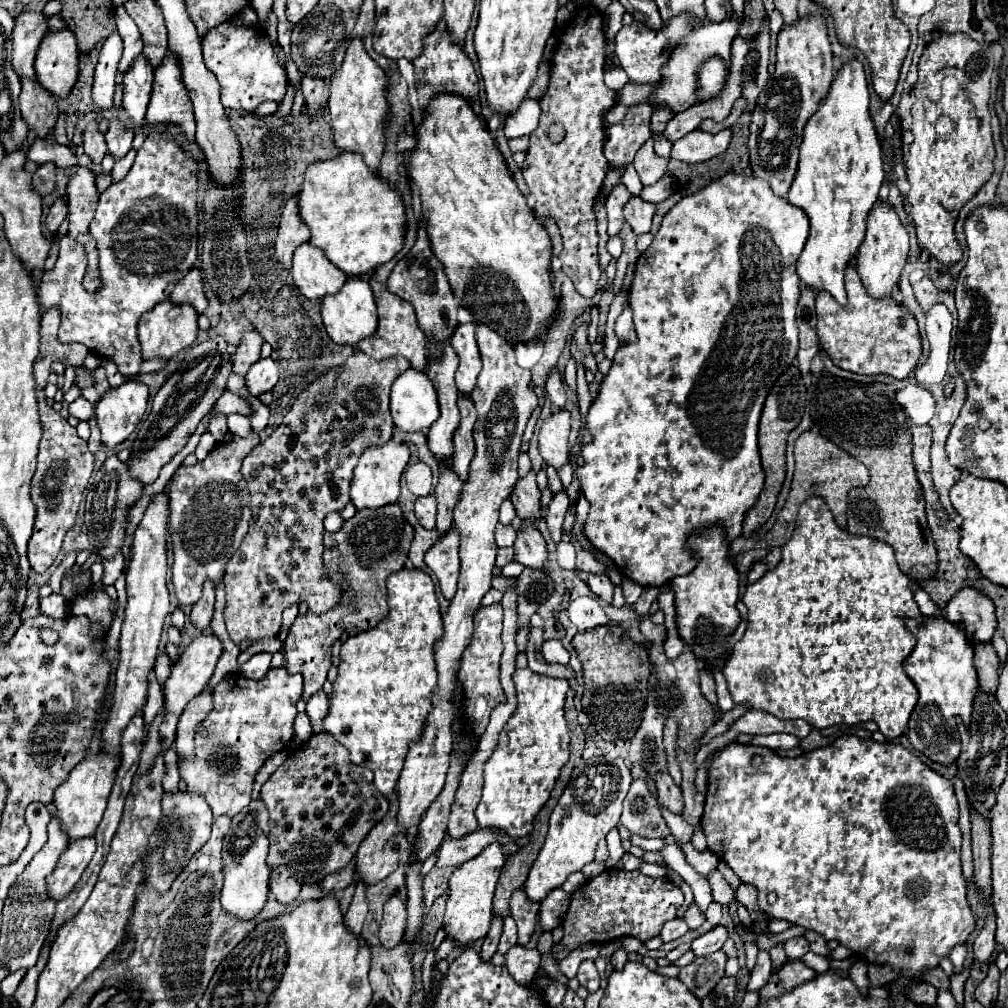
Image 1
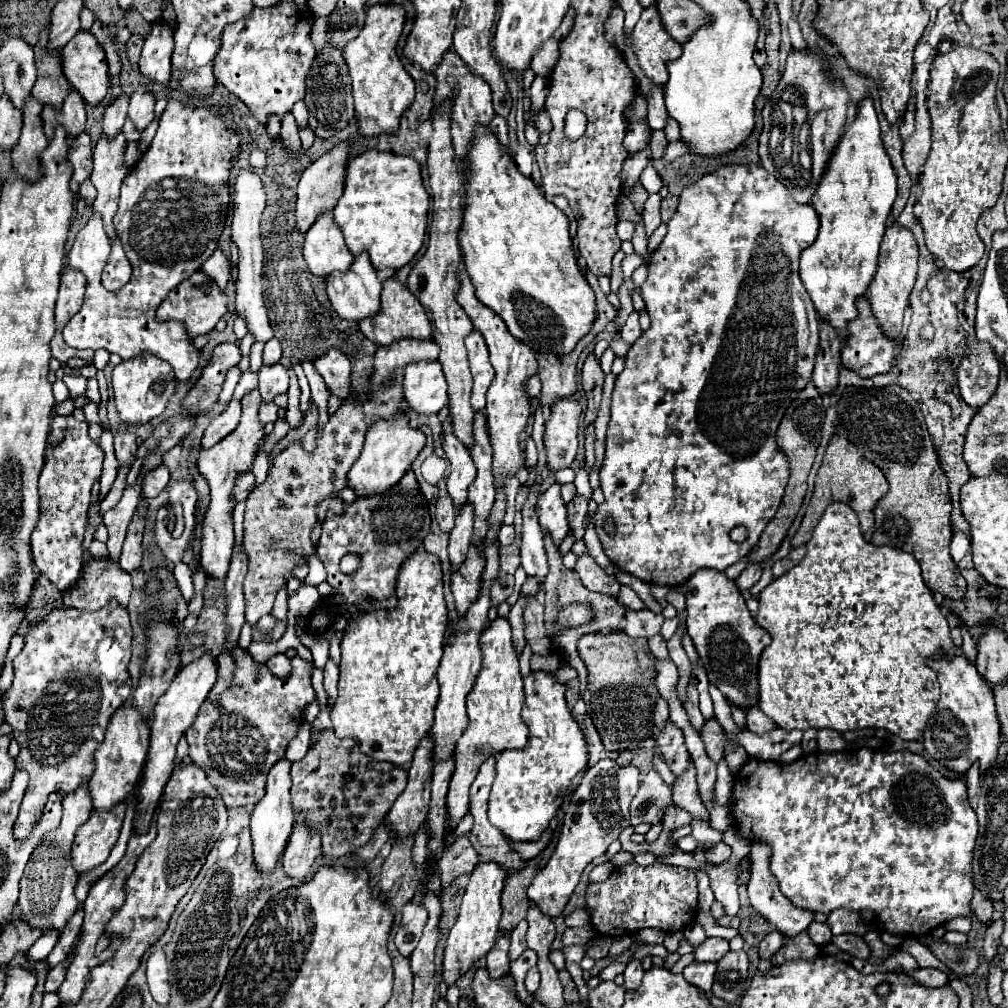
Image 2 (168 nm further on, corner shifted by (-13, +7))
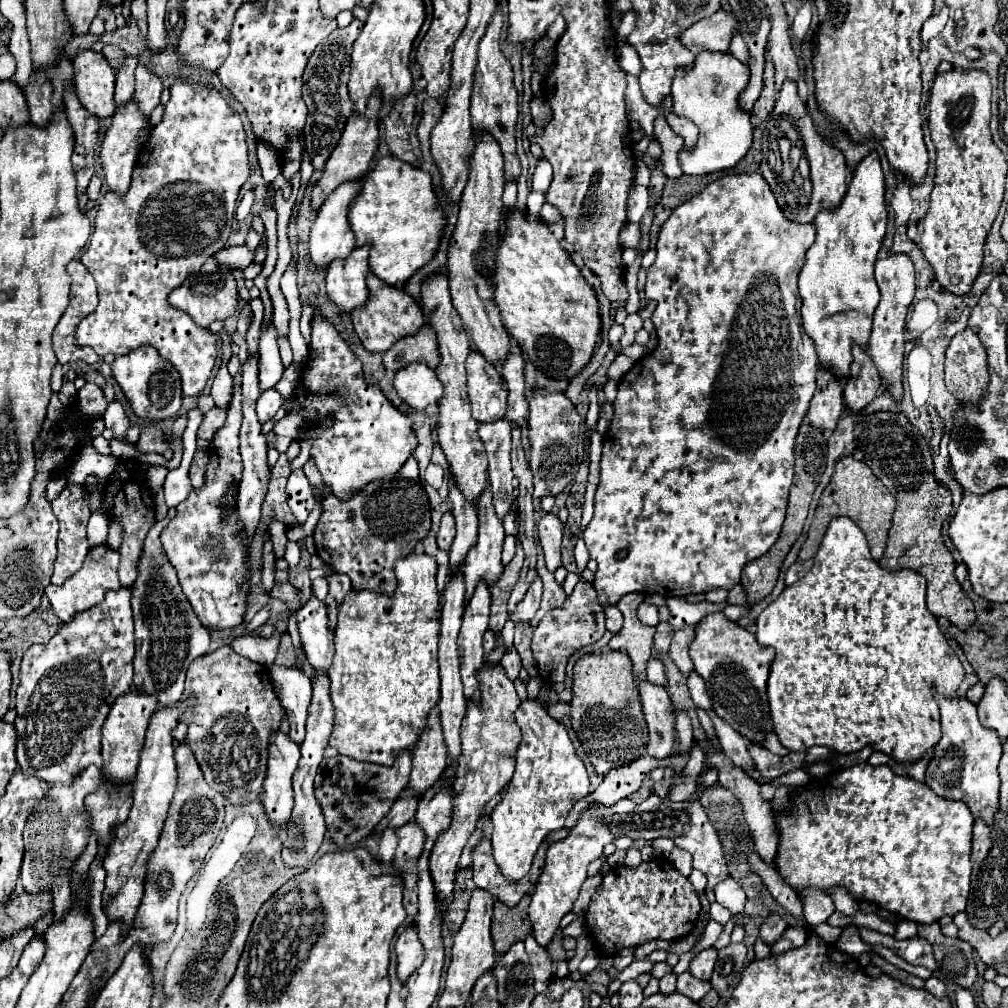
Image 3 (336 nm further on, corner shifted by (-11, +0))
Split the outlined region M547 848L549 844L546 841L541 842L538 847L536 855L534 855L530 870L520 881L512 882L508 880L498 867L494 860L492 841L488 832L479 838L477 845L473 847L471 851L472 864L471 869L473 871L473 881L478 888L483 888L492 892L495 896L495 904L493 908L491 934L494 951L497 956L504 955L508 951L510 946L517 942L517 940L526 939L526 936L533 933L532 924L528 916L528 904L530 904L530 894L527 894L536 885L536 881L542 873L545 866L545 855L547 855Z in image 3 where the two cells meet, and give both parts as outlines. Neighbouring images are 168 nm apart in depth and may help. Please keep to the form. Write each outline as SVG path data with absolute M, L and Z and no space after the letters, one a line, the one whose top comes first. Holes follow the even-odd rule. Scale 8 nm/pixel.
M488 832L479 838L477 845L471 851L473 881L478 888L492 892L495 899L507 905L516 905L520 899L536 885L536 881L545 866L545 855L547 855L549 844L541 842L536 855L534 855L530 870L520 881L508 880L494 860L492 841Z
M525 894L520 903L507 905L495 899L493 908L491 934L494 951L497 956L504 955L517 940L526 939L533 933L528 916L530 894Z

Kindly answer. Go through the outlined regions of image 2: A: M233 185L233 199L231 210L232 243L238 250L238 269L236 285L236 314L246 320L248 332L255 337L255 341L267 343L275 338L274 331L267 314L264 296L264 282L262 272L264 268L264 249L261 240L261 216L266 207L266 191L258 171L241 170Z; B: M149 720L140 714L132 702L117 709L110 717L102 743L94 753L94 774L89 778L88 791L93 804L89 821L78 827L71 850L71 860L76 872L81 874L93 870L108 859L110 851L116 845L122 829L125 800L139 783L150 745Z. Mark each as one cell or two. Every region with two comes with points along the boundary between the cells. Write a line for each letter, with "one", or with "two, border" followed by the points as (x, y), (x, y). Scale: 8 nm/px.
A: one
B: two, border (124, 801), (121, 800), (110, 808), (92, 808)

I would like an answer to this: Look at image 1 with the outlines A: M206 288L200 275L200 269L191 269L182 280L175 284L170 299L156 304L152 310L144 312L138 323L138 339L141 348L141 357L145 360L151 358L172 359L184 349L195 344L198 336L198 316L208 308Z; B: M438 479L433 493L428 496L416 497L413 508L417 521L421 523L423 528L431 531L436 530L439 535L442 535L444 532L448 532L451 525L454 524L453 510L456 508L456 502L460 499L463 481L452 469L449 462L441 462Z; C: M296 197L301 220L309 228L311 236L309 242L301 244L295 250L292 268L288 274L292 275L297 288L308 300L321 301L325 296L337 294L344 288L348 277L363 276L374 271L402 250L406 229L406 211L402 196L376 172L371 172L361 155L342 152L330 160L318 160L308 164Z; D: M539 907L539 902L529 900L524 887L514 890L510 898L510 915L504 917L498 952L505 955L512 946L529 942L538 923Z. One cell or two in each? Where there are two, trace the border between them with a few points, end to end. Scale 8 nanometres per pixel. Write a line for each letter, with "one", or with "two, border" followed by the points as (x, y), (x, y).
A: two, border (170, 299), (172, 303), (176, 304), (188, 303), (198, 315)
B: two, border (433, 492), (436, 503), (435, 529)
C: two, border (308, 243), (317, 247), (348, 276)
D: two, border (510, 915), (516, 924), (517, 943)

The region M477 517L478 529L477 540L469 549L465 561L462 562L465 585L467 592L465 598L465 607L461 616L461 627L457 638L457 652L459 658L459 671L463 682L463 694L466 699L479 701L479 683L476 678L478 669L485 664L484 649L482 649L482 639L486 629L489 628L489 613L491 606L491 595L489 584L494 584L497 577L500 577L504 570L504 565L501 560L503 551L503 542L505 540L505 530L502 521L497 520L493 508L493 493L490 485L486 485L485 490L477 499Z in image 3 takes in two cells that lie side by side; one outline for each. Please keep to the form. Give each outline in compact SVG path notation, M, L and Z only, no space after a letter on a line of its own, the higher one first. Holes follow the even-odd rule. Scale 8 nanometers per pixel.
M486 485L485 490L483 490L482 494L480 494L477 499L476 505L478 517L477 540L469 549L465 561L462 562L465 585L467 585L465 601L468 601L469 597L471 597L473 589L476 588L480 579L485 580L488 585L494 584L497 577L500 577L505 565L502 563L501 555L503 551L503 542L507 535L505 534L502 521L497 520L493 508L493 493L490 485Z
M480 579L473 594L465 603L461 616L461 627L457 638L459 671L466 699L479 701L479 683L476 678L478 669L485 664L482 639L489 628L491 595L489 585Z

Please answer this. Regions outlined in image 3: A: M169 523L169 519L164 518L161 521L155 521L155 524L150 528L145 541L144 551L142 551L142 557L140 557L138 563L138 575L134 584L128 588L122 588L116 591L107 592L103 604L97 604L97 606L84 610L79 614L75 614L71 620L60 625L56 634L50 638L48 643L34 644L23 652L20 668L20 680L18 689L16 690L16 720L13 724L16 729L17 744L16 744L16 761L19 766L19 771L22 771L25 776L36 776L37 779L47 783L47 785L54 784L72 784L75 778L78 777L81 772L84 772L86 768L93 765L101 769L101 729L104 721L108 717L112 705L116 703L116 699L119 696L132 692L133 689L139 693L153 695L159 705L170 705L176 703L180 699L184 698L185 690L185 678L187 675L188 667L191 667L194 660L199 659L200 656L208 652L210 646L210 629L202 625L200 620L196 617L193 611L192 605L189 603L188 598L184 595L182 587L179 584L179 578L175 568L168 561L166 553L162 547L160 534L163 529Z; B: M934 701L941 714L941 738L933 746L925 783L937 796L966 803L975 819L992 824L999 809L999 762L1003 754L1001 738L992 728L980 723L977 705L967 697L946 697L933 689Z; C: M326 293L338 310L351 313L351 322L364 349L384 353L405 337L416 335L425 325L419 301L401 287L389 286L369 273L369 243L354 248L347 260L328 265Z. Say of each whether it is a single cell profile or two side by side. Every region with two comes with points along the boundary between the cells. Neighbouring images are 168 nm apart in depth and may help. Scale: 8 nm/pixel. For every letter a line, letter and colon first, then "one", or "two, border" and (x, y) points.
A: two, border (129, 588), (134, 636), (132, 680), (135, 688)
B: one
C: two, border (369, 273), (365, 279), (369, 291), (367, 301), (350, 312)

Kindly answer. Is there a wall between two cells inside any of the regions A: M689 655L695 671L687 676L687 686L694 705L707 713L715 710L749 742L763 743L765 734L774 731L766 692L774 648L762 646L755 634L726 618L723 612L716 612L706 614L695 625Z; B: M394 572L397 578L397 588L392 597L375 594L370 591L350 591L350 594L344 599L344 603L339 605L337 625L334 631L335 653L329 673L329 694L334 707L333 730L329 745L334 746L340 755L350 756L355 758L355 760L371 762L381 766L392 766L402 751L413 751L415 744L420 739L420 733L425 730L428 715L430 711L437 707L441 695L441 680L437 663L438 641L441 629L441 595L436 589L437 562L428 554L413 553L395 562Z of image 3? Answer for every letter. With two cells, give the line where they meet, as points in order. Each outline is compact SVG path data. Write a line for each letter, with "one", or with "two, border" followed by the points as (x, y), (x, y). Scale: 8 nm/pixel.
A: two, border (695, 670), (704, 682), (711, 706), (714, 709)
B: one

